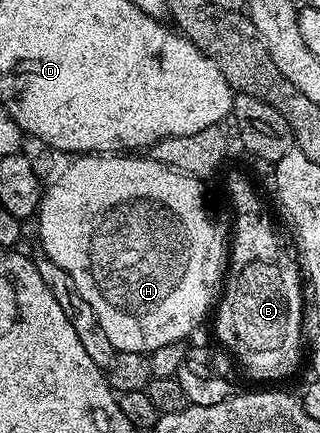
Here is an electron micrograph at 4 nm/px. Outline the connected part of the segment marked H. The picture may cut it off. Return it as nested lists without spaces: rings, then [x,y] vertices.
[[[83,154],[75,160],[44,191],[39,202],[37,221],[39,220],[39,240],[43,243],[42,255],[48,256],[69,278],[73,278],[73,286],[81,290],[81,298],[93,306],[93,314],[97,314],[97,322],[101,322],[101,330],[105,330],[105,338],[115,347],[116,352],[142,352],[149,354],[157,350],[157,346],[169,346],[169,342],[186,341],[187,335],[202,322],[208,319],[217,300],[217,289],[221,284],[219,271],[225,268],[225,244],[219,241],[215,233],[215,224],[203,205],[203,187],[194,176],[186,176],[175,168],[167,168],[161,162],[144,158],[139,154]]]

